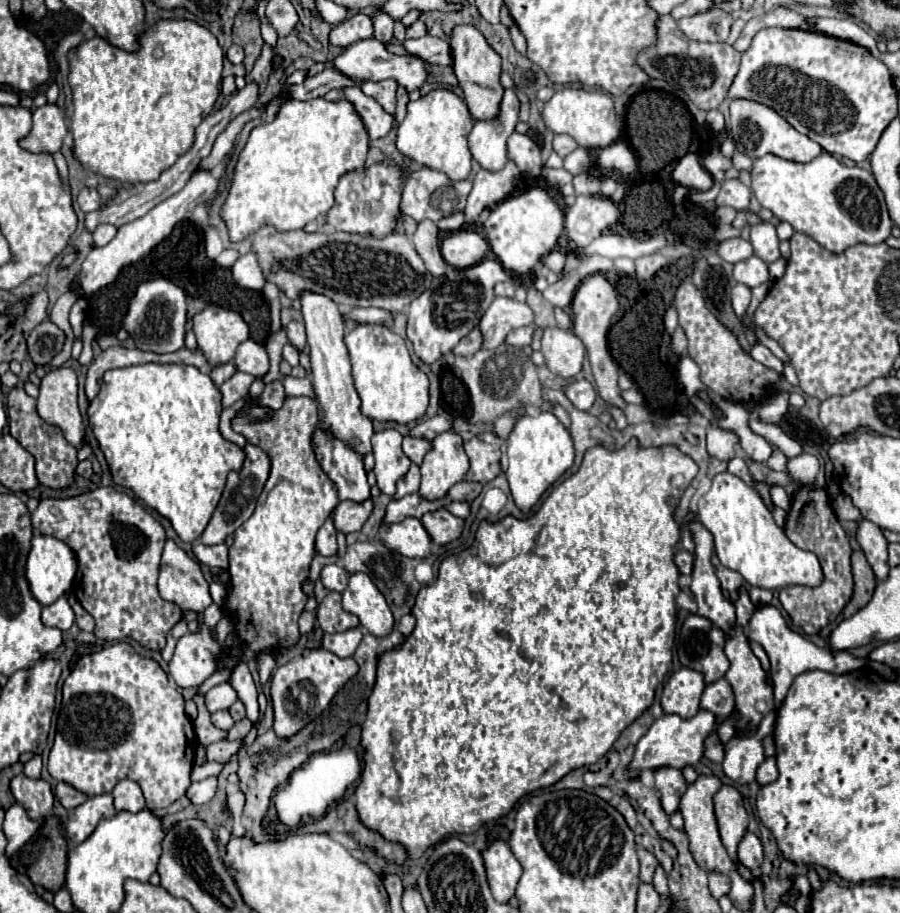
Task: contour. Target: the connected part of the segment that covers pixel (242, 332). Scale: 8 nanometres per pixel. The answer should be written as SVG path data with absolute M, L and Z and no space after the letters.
M215 304L193 316L193 332L211 368L231 362L237 346L249 338L249 326L241 314Z

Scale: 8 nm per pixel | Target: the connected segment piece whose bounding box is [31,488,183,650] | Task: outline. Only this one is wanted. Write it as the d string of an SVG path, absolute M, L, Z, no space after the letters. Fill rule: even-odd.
M97 488L73 498L43 498L31 514L33 528L45 536L55 536L65 542L79 560L75 576L75 596L81 606L95 618L95 636L101 640L133 638L149 650L163 650L167 632L183 618L177 604L167 602L157 592L157 576L161 550L165 544L163 526L145 508L115 488Z

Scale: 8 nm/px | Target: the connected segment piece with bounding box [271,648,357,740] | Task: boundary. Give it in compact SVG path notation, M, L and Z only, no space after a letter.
M311 650L307 656L297 656L279 666L271 680L271 696L275 708L275 734L281 740L293 738L305 724L313 722L333 700L333 696L357 674L357 662L353 658L339 658L329 650Z

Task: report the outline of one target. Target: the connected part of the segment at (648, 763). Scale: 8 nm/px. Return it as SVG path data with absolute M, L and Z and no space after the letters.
M699 710L697 716L685 720L681 716L661 716L659 720L653 722L653 726L647 730L647 734L637 742L633 760L629 764L629 776L639 778L643 770L659 770L659 768L683 768L683 766L693 766L703 758L703 740L717 730L719 724L715 722L711 712Z

